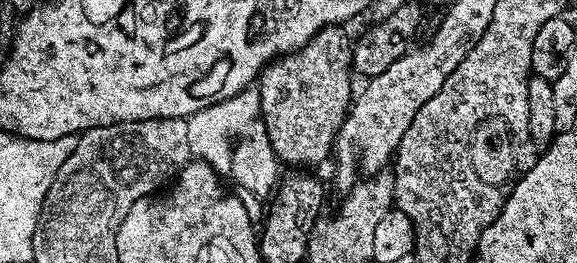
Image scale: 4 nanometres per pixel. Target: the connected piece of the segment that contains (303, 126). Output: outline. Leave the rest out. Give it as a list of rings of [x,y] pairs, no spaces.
[[[340,25],[322,28],[306,45],[302,45],[296,51],[291,51],[288,55],[273,59],[260,73],[258,80],[259,118],[266,125],[270,145],[281,164],[289,163],[292,167],[312,167],[315,163],[322,162],[327,155],[329,158],[333,154],[336,135],[354,102],[354,87],[352,91],[354,39],[344,30],[345,28]]]

